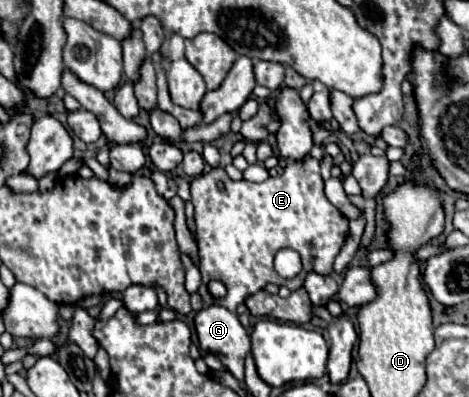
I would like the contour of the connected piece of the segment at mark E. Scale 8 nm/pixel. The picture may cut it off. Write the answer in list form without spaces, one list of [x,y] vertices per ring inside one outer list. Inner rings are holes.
[[[316,158],[288,162],[280,176],[268,178],[260,184],[248,180],[234,182],[226,176],[224,168],[218,166],[196,176],[190,182],[190,194],[200,258],[198,268],[202,274],[198,294],[206,306],[220,304],[236,312],[238,304],[262,290],[268,282],[296,290],[304,284],[304,276],[308,272],[330,274],[334,256],[338,256],[344,236],[348,234],[348,218],[344,218],[324,196],[320,162]],[[220,182],[224,184],[224,190],[218,188]],[[280,248],[292,248],[302,256],[302,272],[292,280],[280,278],[274,270],[274,254]],[[210,280],[224,282],[228,294],[220,300],[212,298],[206,288]]]

